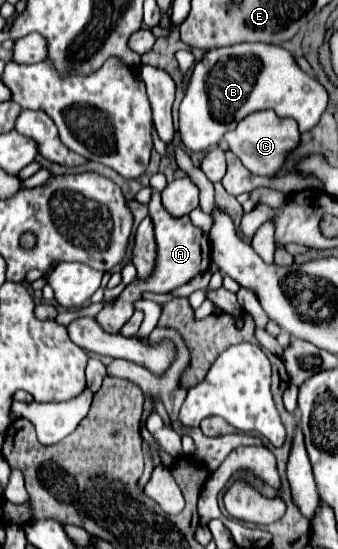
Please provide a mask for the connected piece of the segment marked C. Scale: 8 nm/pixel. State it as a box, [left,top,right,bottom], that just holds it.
[225,110,301,176]

